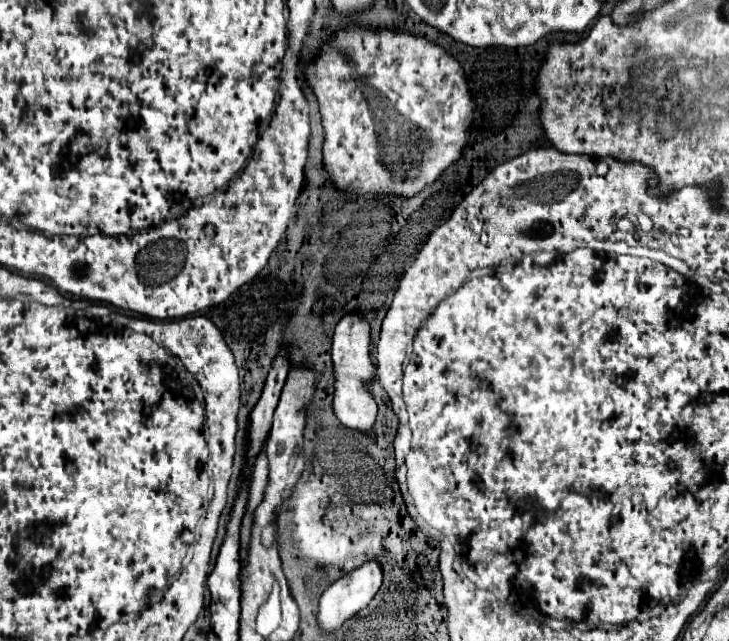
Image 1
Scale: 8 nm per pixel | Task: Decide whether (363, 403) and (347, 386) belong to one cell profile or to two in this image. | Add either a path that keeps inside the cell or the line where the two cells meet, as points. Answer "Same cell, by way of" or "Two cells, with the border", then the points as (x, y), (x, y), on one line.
Same cell, by way of (353, 392)

